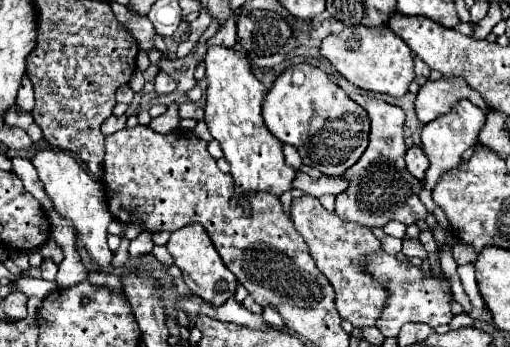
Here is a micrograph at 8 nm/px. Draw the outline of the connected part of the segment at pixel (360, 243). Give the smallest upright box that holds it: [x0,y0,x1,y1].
[290,195,388,329]

